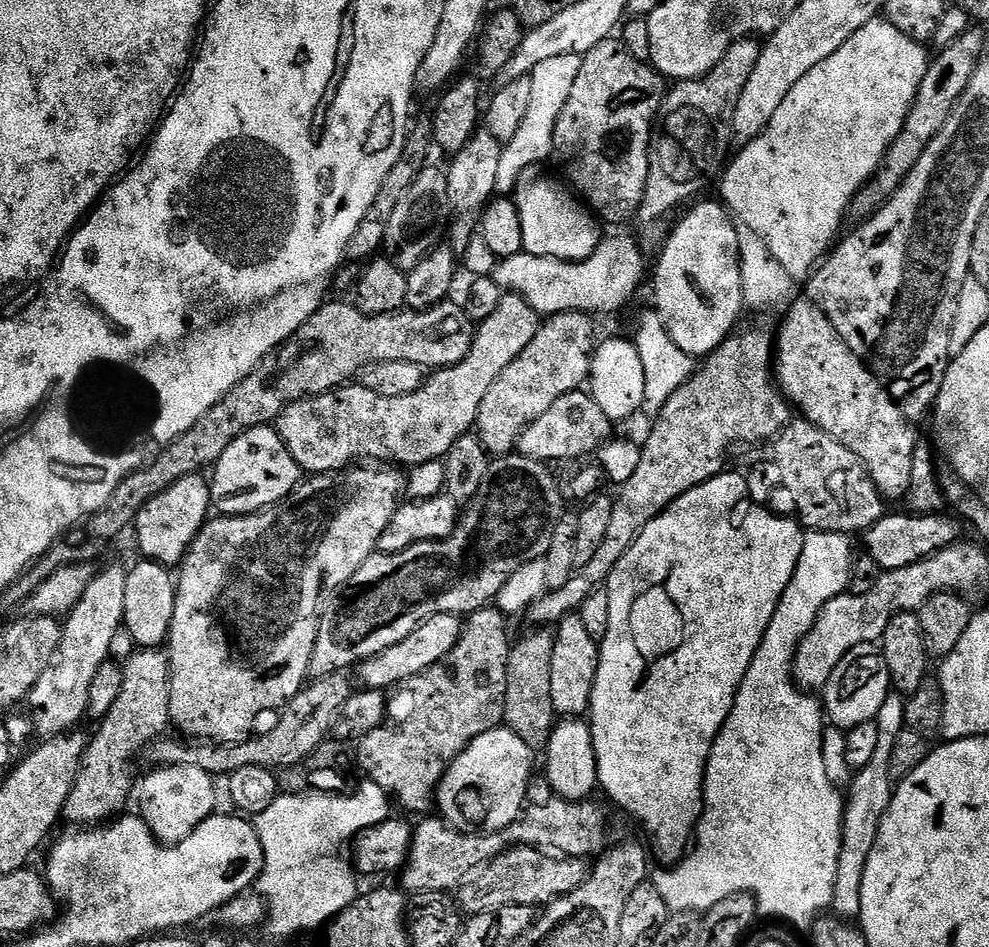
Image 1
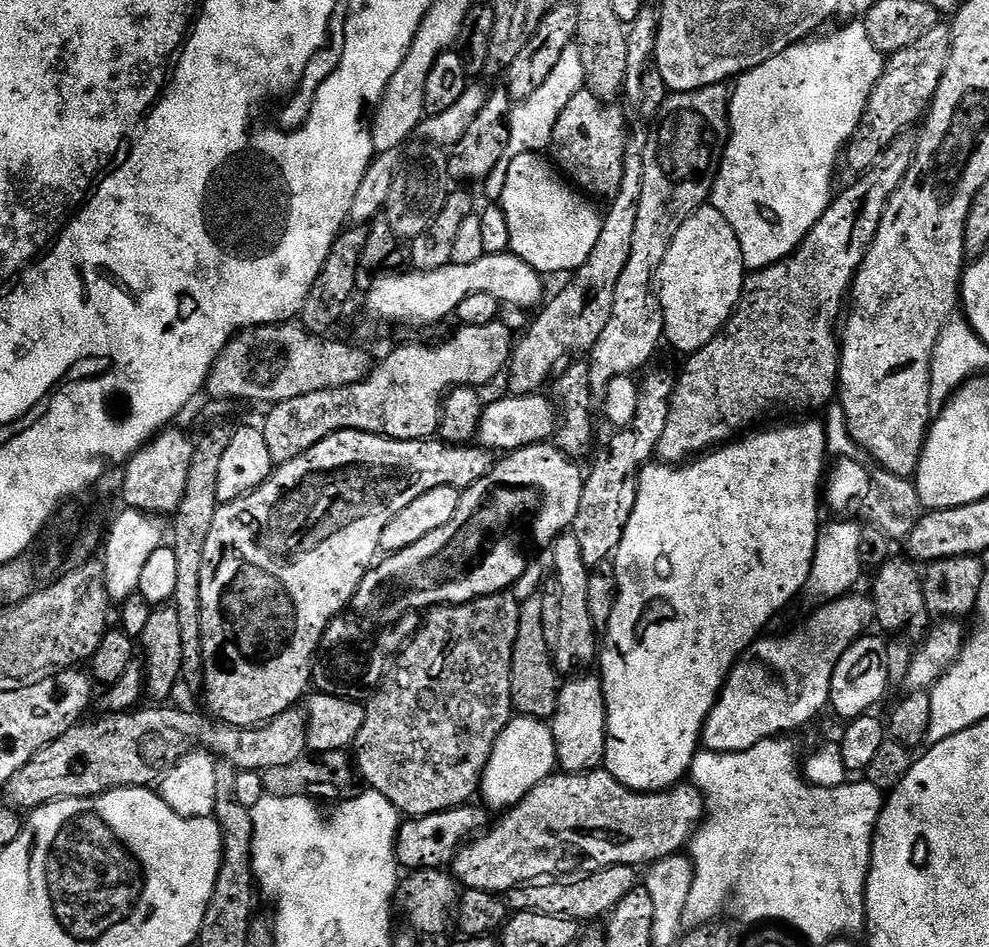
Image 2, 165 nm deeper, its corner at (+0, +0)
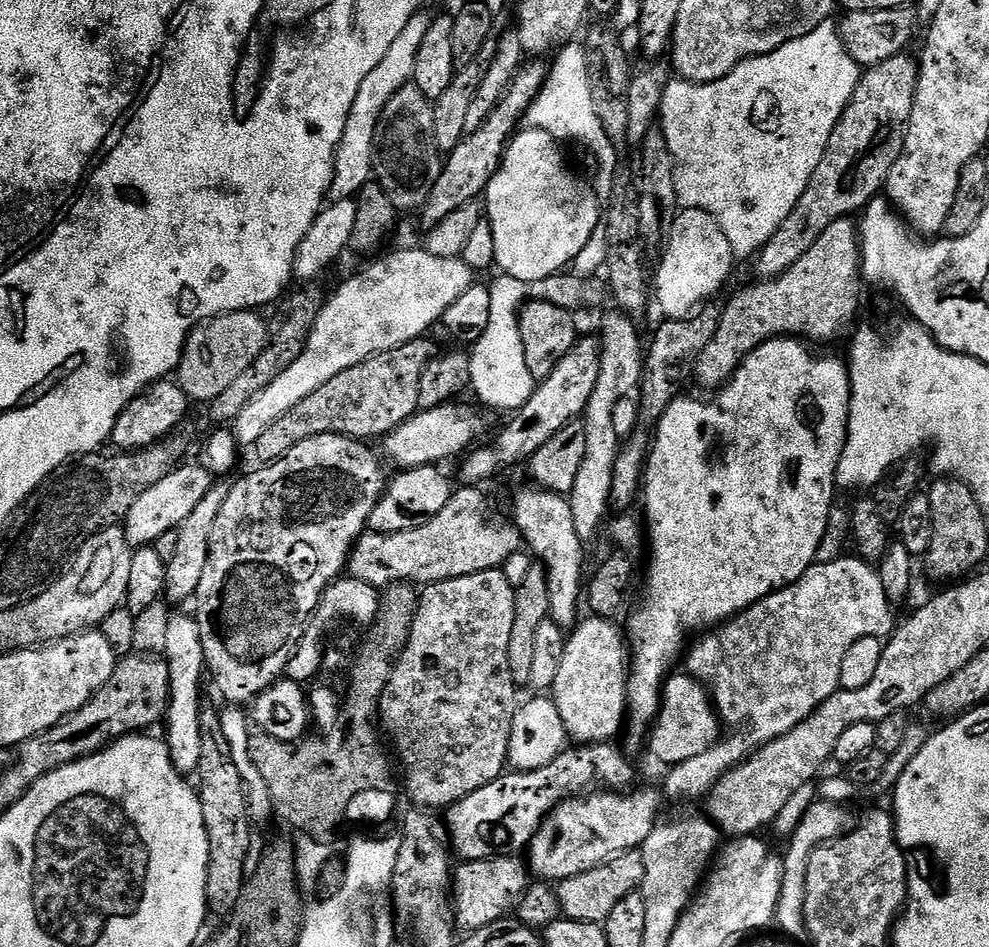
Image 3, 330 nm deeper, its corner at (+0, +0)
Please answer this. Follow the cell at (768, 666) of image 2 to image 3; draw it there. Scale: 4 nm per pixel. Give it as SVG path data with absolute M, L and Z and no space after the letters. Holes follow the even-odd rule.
M687 674L669 675L662 689L662 711L650 729L650 748L667 766L675 766L690 758L698 758L721 739L722 721L714 711L714 701L709 689Z

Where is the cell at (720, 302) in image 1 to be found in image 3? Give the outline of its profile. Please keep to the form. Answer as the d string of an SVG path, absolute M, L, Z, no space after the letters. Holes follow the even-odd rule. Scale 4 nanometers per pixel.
M684 208L677 211L671 232L667 233L668 245L660 260L660 269L654 278L654 300L660 303L663 314L669 320L683 320L692 315L728 280L732 272L734 257L722 226L706 210Z

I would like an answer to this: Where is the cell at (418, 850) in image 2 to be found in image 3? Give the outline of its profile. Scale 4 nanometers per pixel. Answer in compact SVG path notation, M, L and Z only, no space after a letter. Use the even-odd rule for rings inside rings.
M612 742L568 746L554 758L554 762L538 770L508 770L488 785L474 790L447 809L446 827L451 851L457 857L460 855L461 861L516 856L527 849L542 822L563 800L587 793L595 780L600 783L597 785L608 790L624 790L635 785L636 772L616 746Z

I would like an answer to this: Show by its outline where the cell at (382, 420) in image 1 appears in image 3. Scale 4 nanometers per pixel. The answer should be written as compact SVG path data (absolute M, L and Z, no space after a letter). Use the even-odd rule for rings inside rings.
M428 338L411 340L408 344L372 356L350 370L342 370L326 386L318 386L314 394L306 394L294 410L289 410L263 432L254 446L261 465L273 464L283 458L298 442L318 434L338 434L353 438L383 438L412 417L420 408L422 370L428 365L434 349Z

